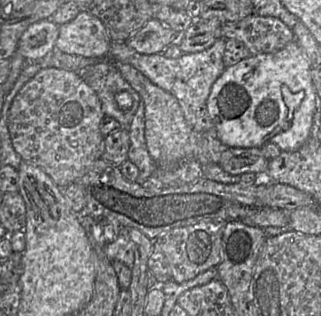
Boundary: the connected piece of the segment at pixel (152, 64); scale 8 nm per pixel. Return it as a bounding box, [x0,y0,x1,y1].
[109,38,225,133]

